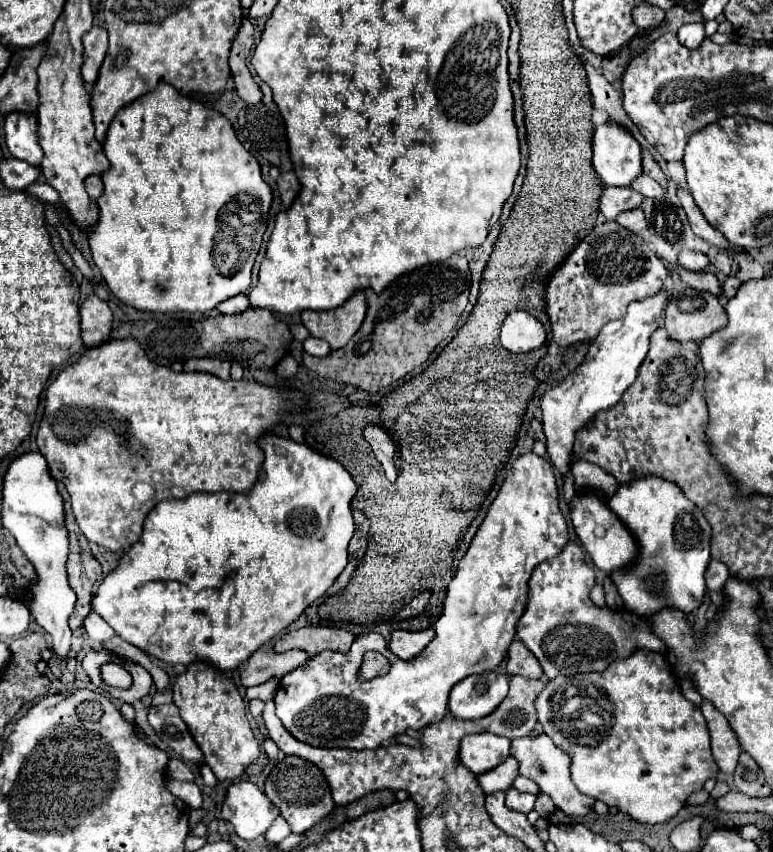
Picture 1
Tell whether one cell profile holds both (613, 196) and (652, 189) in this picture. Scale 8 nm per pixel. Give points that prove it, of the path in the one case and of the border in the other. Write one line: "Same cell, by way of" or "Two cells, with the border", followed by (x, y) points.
Two cells, with the border (630, 186), (632, 189), (634, 189), (634, 191), (641, 193), (645, 198)

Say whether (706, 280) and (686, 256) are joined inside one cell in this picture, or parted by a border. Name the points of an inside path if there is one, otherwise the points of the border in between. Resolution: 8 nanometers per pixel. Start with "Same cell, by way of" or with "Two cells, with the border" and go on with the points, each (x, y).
Two cells, with the border (677, 262), (679, 263), (679, 266), (682, 266), (684, 269), (687, 269), (688, 271), (703, 271), (710, 268)

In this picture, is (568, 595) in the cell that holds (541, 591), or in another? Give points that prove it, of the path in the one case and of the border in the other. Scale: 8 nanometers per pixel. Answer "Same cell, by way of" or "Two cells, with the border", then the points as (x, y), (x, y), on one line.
Same cell, by way of (554, 594)

